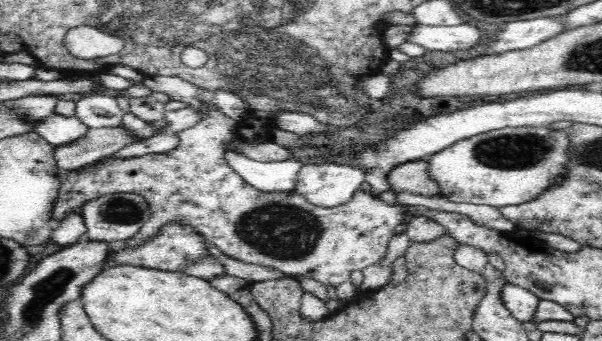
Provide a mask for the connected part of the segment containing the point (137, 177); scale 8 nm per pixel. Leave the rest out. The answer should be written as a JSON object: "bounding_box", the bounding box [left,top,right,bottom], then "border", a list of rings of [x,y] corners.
{"bounding_box":[51,76,408,288],"border":[[[143,76],[143,84],[150,88],[152,92],[163,92],[163,94],[168,94],[168,96],[172,100],[180,100],[181,102],[185,102],[189,108],[193,110],[198,110],[199,112],[206,112],[204,117],[201,117],[201,120],[191,128],[186,128],[182,130],[181,133],[178,134],[178,138],[180,139],[180,144],[174,150],[170,152],[165,152],[162,154],[147,154],[146,156],[141,157],[133,157],[133,158],[115,158],[115,156],[102,158],[101,161],[95,162],[94,164],[82,167],[78,170],[60,170],[56,172],[57,179],[59,179],[59,183],[61,186],[58,190],[57,198],[54,200],[53,210],[51,212],[51,219],[56,221],[61,221],[65,219],[65,216],[69,214],[69,212],[73,212],[75,210],[80,210],[87,202],[91,202],[95,198],[100,198],[105,196],[106,194],[115,194],[115,193],[133,193],[140,194],[142,198],[146,199],[146,202],[149,204],[150,212],[152,213],[151,219],[141,228],[137,234],[134,234],[129,240],[126,240],[122,245],[124,248],[133,248],[133,246],[139,246],[141,242],[145,242],[147,238],[155,238],[159,232],[161,232],[161,228],[165,225],[169,225],[171,222],[173,223],[181,223],[181,225],[189,225],[194,228],[207,242],[215,244],[222,252],[232,258],[236,258],[237,260],[241,260],[241,262],[248,262],[249,264],[259,264],[259,266],[267,266],[271,268],[276,268],[281,271],[281,273],[285,274],[285,277],[291,278],[311,278],[312,280],[317,280],[321,282],[326,288],[329,286],[333,286],[337,288],[340,284],[349,281],[351,272],[353,271],[363,271],[367,266],[380,261],[387,252],[388,242],[393,238],[393,234],[396,228],[403,222],[405,216],[408,213],[408,206],[405,204],[400,204],[397,202],[396,204],[387,204],[387,202],[381,202],[381,199],[384,198],[384,195],[377,194],[376,192],[366,192],[363,190],[357,191],[352,200],[349,200],[346,204],[335,206],[334,208],[324,208],[321,206],[315,206],[311,202],[308,202],[303,196],[297,194],[296,192],[291,192],[291,194],[287,194],[286,192],[261,192],[245,183],[245,180],[231,168],[231,166],[226,162],[225,152],[226,148],[224,148],[224,144],[228,142],[228,140],[232,140],[237,137],[237,129],[238,123],[235,119],[225,115],[215,103],[213,103],[213,97],[211,97],[211,91],[199,88],[186,80],[183,80],[179,77],[174,76]]]}

